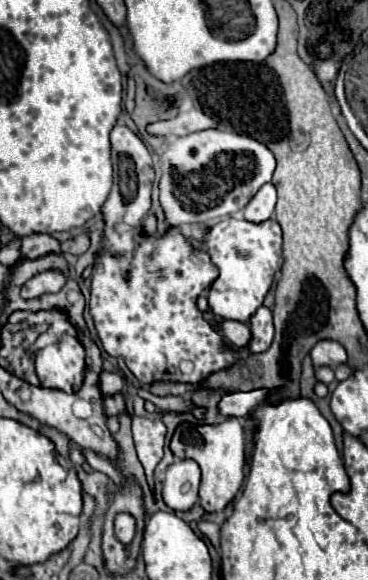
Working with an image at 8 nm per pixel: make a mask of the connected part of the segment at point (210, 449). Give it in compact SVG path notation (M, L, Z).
M235 416L223 418L217 424L189 424L183 422L175 428L169 448L175 458L185 460L191 458L199 464L203 478L201 478L201 506L207 512L225 510L227 504L239 494L245 478L245 438L243 438L243 426L241 420Z

